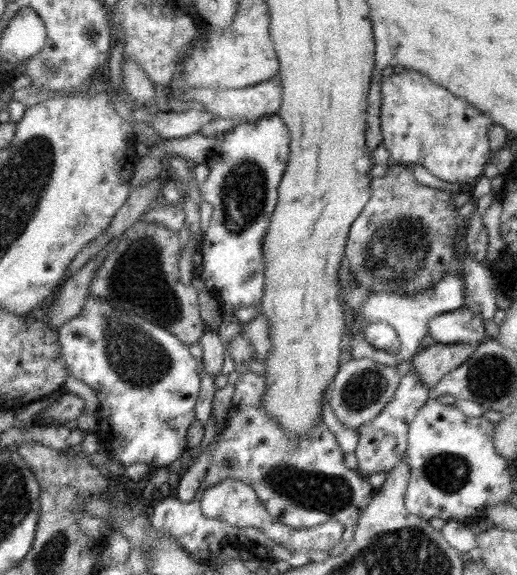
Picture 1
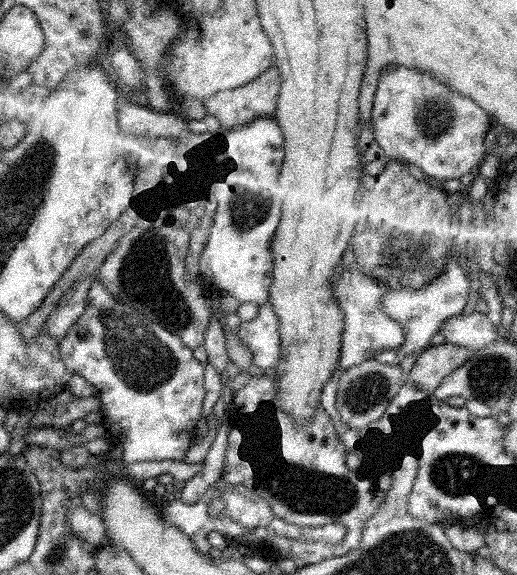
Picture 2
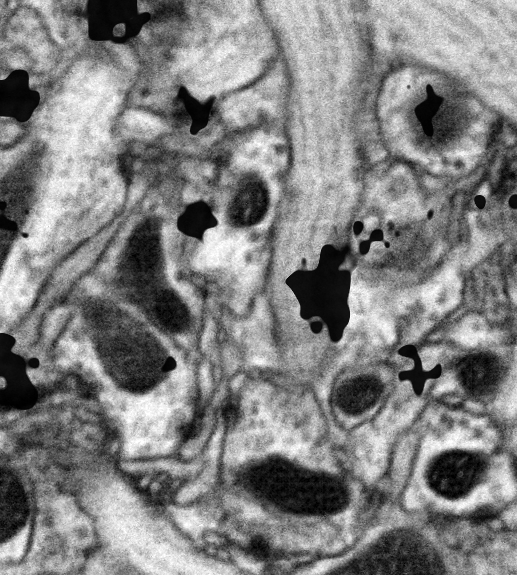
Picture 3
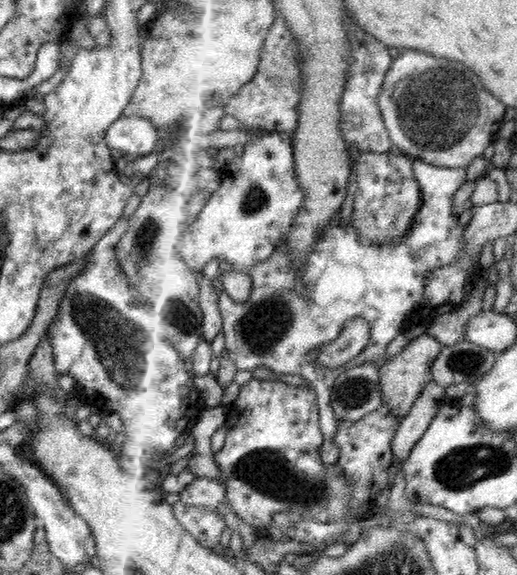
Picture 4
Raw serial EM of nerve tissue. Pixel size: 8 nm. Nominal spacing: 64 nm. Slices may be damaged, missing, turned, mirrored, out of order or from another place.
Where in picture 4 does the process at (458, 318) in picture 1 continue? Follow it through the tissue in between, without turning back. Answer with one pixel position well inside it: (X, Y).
(491, 331)

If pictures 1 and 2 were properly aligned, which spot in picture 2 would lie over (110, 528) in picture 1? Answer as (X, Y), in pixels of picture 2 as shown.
(115, 529)

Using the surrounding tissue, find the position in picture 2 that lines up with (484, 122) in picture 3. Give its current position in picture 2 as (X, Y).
(479, 121)

